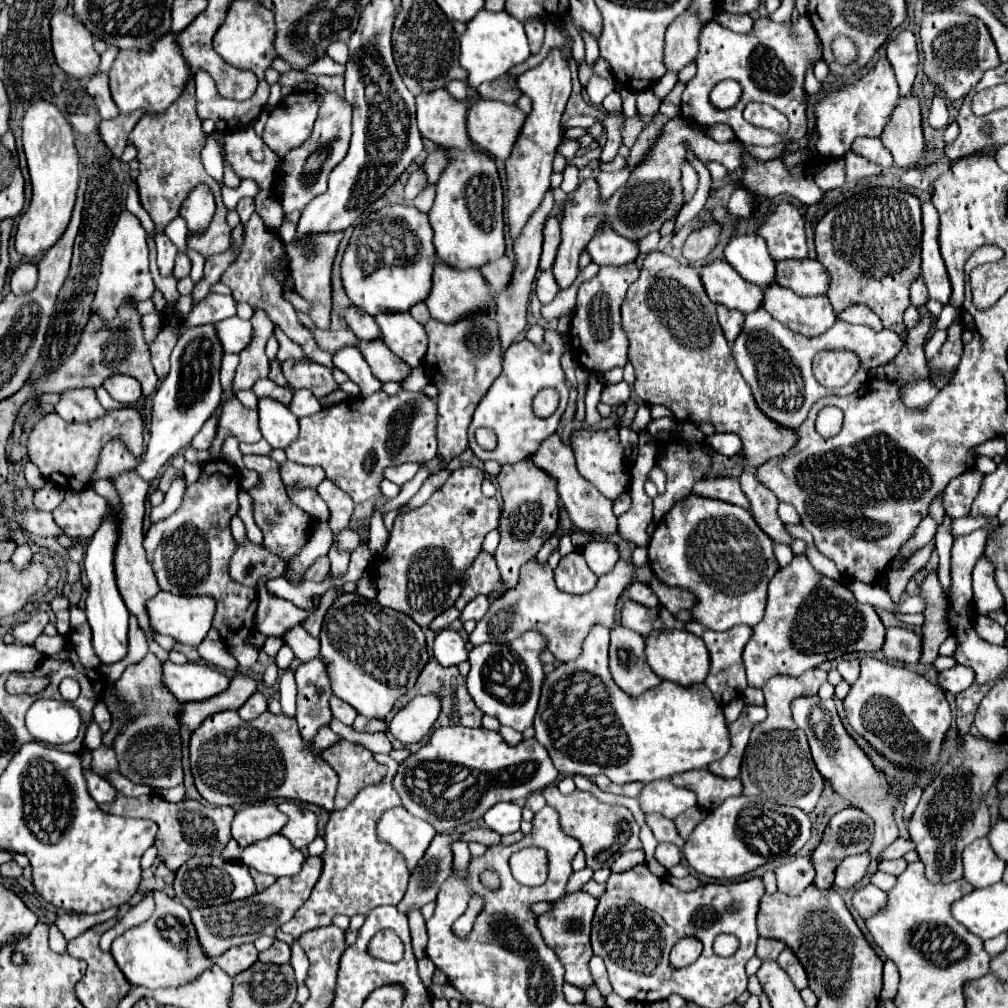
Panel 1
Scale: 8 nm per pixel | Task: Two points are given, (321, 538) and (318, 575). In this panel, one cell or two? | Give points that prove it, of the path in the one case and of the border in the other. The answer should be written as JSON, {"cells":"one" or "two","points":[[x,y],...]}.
{"cells":"two","points":[[301,581],[302,574],[304,574],[306,570],[315,562],[315,559],[318,559],[322,556],[328,556]]}

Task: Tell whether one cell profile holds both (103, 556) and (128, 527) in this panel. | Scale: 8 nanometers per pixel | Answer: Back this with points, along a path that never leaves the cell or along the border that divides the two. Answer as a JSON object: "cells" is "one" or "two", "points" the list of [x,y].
{"cells":"two","points":[[116,519],[118,522],[118,544],[114,552],[114,572],[117,587],[130,614]]}

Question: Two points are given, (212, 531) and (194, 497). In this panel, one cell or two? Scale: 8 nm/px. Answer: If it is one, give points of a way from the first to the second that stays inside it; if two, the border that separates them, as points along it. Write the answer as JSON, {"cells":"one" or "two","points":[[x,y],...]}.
{"cells":"one","points":[[203,517]]}

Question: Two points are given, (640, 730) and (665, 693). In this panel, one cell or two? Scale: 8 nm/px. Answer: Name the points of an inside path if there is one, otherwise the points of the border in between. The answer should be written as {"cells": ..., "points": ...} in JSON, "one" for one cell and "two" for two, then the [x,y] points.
{"cells":"one","points":[[649,709]]}

